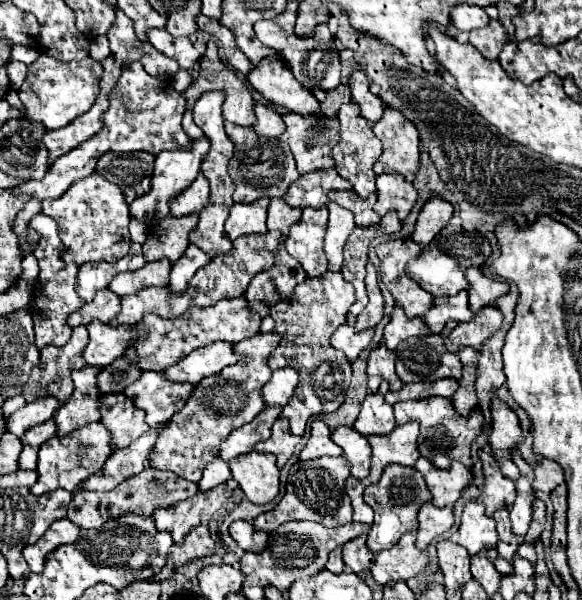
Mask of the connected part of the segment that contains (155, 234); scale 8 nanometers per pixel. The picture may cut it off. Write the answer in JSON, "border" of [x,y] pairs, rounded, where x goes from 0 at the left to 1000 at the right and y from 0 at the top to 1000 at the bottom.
{"border":[[[338,357],[325,360],[287,360],[266,383],[256,387],[256,397],[246,407],[246,427],[253,437],[287,430],[301,440],[325,410],[325,387],[338,377]]]}

